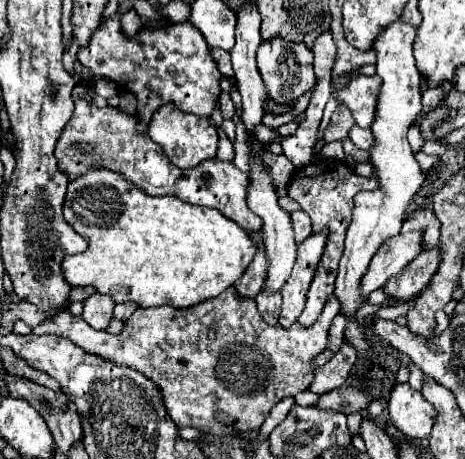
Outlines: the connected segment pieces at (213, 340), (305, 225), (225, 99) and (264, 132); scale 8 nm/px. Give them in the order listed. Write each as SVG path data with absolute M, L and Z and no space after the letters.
M228 287L218 297L202 301L202 305L194 305L188 309L174 307L136 309L136 313L132 313L132 317L124 323L124 329L118 335L110 335L108 331L96 331L82 317L74 317L70 311L58 313L54 319L40 323L32 331L36 335L52 333L58 337L66 337L88 353L102 355L104 359L110 359L118 365L126 365L140 371L150 381L154 381L154 385L160 387L164 407L178 427L196 427L200 431L206 429L206 433L220 437L226 431L226 427L214 419L218 411L236 417L234 427L236 431L250 433L260 429L270 409L278 401L282 401L284 397L294 397L296 393L308 389L308 385L314 379L312 361L326 349L328 327L336 315L338 301L336 297L330 297L318 321L312 327L302 327L300 323L294 323L292 329L284 329L280 325L272 327L266 325L266 321L260 317L254 299L236 299L234 287Z
M304 211L292 213L292 225L294 225L294 233L296 233L298 243L302 243L312 233L312 221L310 221L308 213L304 213Z
M224 91L220 93L220 111L222 111L222 117L224 117L224 119L232 119L234 113L236 113L236 107L234 107L230 95L224 93Z
M258 125L258 127L254 129L254 135L256 135L260 141L264 141L264 143L280 141L280 135L278 135L276 131L272 131L272 129L268 129L268 127L264 127L264 125Z

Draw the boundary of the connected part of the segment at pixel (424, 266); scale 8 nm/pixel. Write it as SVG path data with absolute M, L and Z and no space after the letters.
M440 247L424 249L416 259L410 261L408 269L404 269L400 277L392 277L392 281L384 285L386 297L398 297L406 301L418 295L422 289L426 289L426 285L434 277L438 265L440 265Z

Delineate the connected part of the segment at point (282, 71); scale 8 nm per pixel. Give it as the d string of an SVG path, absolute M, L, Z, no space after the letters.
M278 37L264 41L260 45L260 49L258 49L258 69L260 69L260 75L264 79L266 93L278 105L284 105L288 101L296 101L304 93L308 93L316 83L314 69L312 69L312 51L304 45L290 45L288 41L278 39Z

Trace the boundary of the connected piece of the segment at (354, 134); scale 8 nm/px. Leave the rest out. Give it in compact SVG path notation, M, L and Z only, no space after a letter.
M354 125L354 127L350 129L348 137L350 137L350 141L352 141L356 147L360 147L360 149L364 149L364 151L370 151L372 145L374 145L372 131L370 131L370 129L360 129L358 125Z

